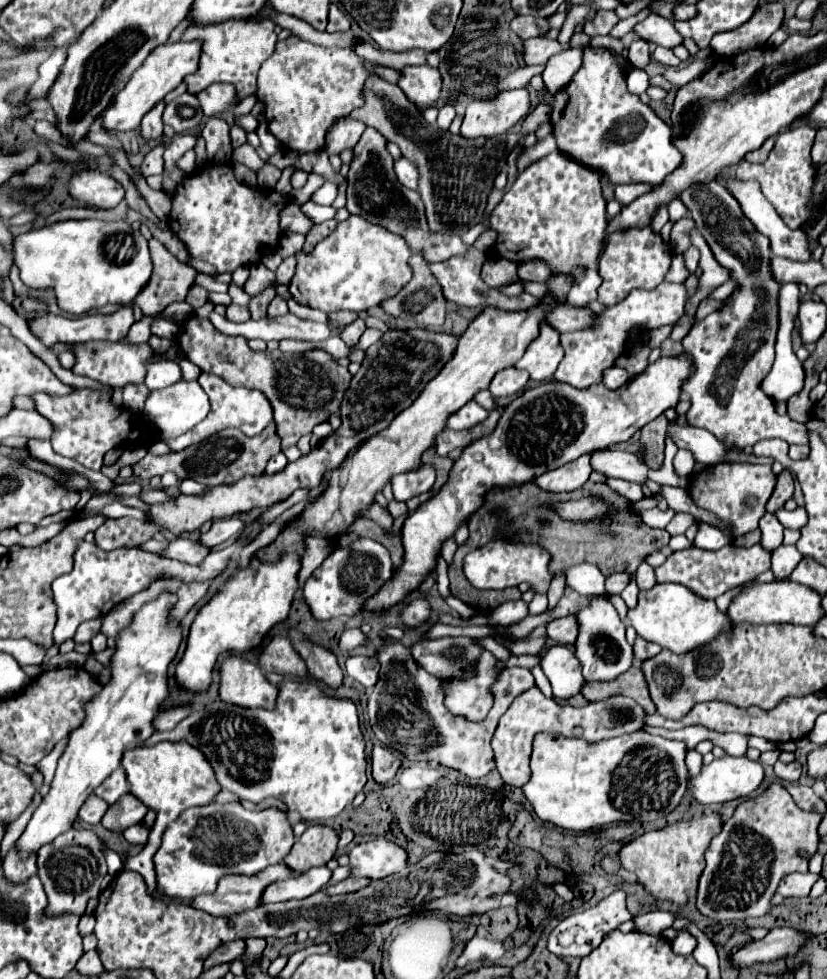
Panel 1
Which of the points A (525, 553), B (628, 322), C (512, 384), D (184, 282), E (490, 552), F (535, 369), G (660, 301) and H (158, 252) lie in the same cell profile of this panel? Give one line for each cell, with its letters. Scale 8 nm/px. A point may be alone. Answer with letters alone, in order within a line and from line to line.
A E
B G
C
D H
F

